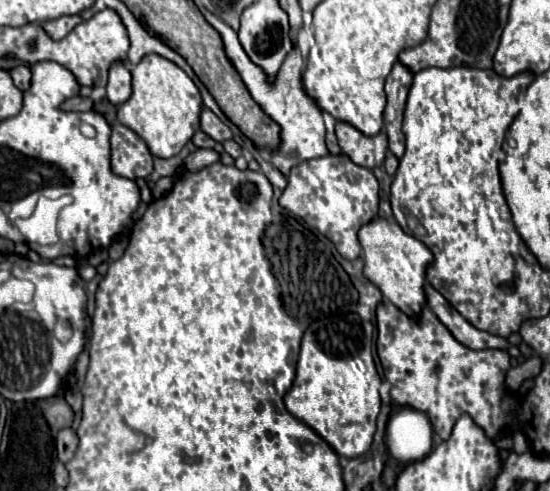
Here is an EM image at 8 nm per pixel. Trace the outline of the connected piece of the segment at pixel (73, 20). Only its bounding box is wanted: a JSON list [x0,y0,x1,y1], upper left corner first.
[41,16,81,40]

